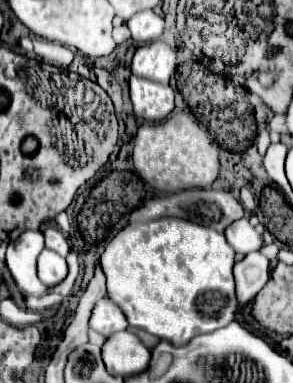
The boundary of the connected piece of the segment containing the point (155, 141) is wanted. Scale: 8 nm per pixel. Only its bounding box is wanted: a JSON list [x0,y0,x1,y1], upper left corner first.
[135,113,219,193]

